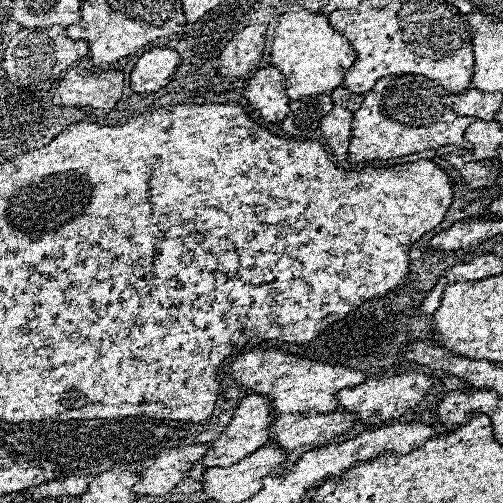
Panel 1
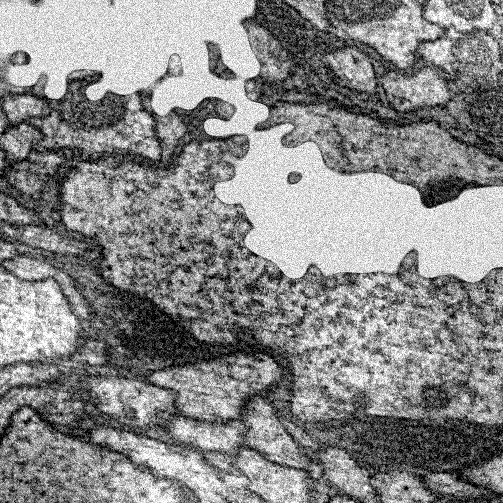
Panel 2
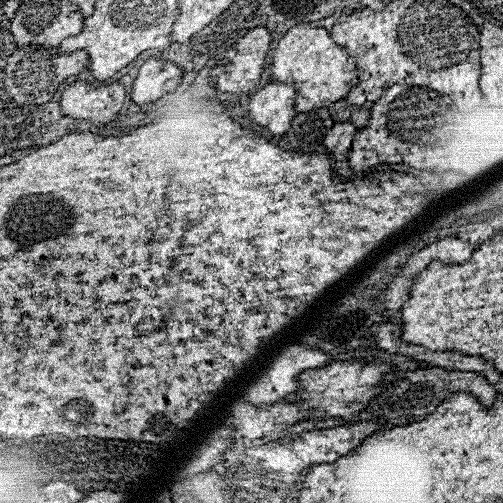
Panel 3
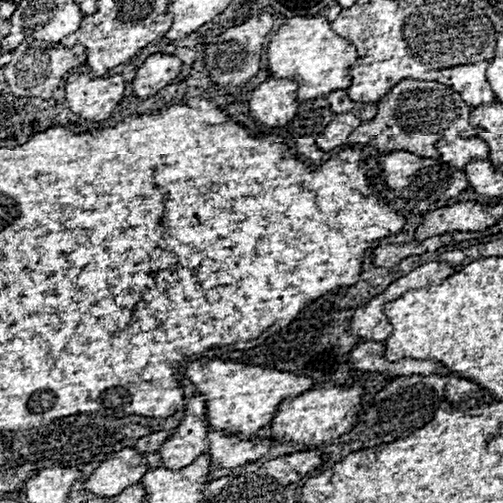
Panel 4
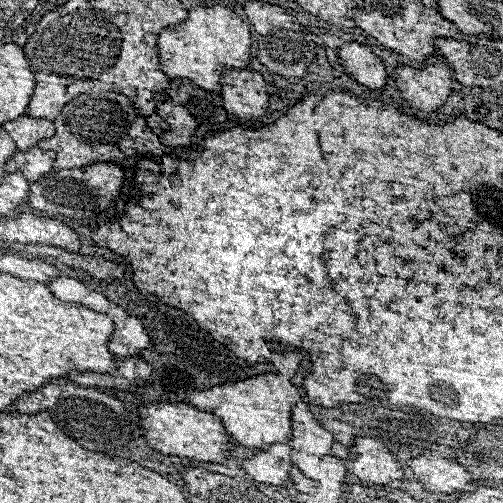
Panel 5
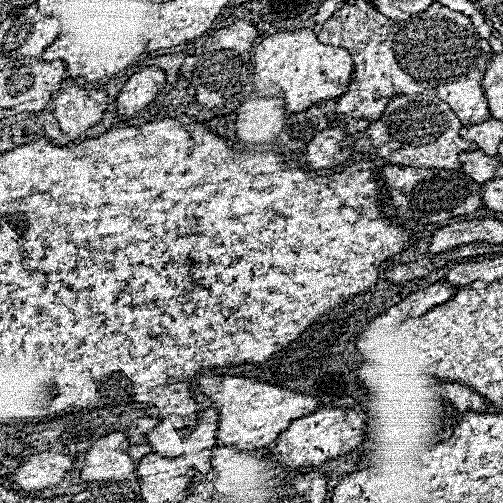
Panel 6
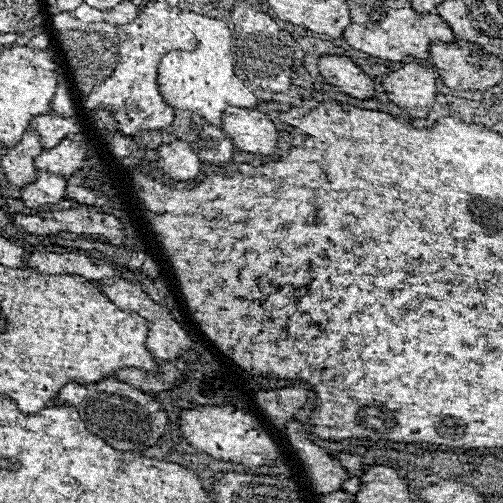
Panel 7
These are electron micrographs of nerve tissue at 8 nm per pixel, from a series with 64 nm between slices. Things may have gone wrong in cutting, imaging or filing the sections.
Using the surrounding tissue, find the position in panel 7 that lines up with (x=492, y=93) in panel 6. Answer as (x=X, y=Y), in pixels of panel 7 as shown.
(x=49, y=84)

